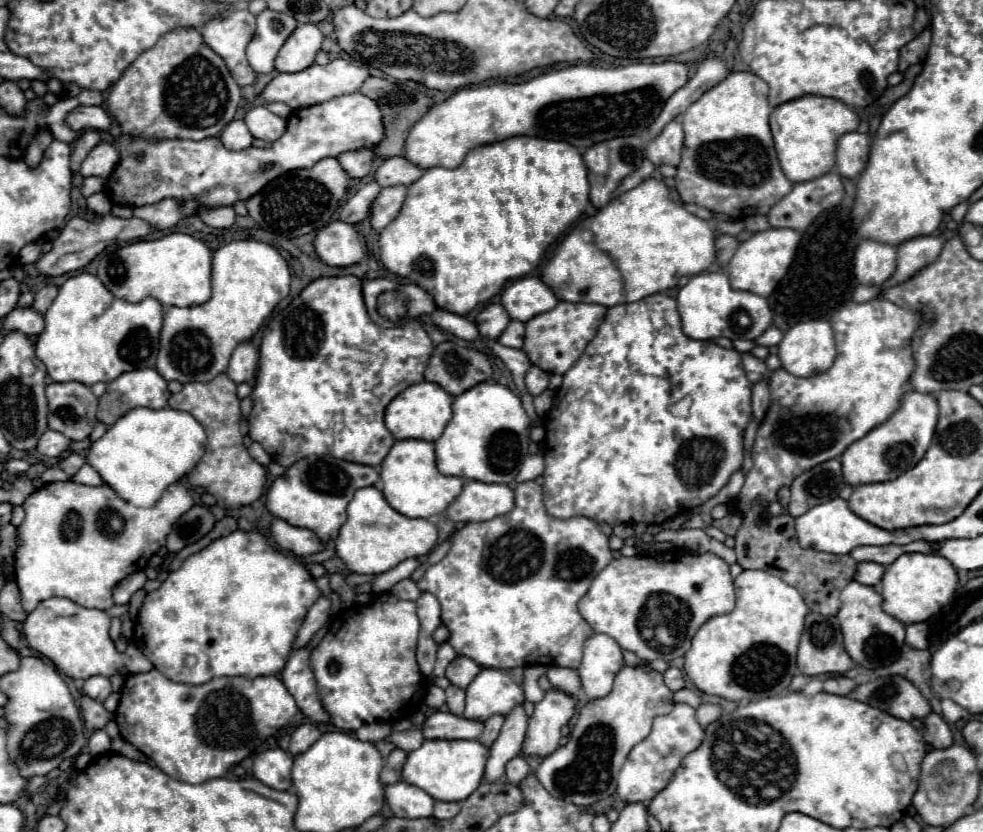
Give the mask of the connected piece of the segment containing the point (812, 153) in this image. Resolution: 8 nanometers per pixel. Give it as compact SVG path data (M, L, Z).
M803 95L799 99L777 105L769 117L769 125L783 173L787 175L789 181L801 183L823 177L825 173L833 171L837 139L857 129L859 115L843 101Z

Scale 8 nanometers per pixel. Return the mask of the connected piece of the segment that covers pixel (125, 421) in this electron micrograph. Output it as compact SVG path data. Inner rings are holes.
M163 407L159 411L133 409L125 417L121 417L115 425L111 425L105 431L105 435L91 445L87 461L89 465L93 465L93 469L97 469L97 473L101 473L103 481L119 497L125 497L125 501L137 507L153 507L171 483L177 483L185 473L189 473L197 465L197 461L205 453L205 443L207 443L205 429L197 423L193 415L185 411L177 411L171 407Z

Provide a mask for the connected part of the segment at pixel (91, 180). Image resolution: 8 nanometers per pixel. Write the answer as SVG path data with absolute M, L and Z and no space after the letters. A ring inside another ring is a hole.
M87 177L87 179L83 179L81 193L83 193L83 197L89 197L97 191L103 191L105 185L107 185L107 179L103 179L103 177Z

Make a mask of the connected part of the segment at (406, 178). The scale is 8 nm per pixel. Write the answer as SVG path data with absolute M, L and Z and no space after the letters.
M403 155L399 157L391 157L385 159L377 173L375 173L375 181L381 187L393 187L393 185L411 185L413 181L417 181L421 175L425 173L423 167L407 161Z

